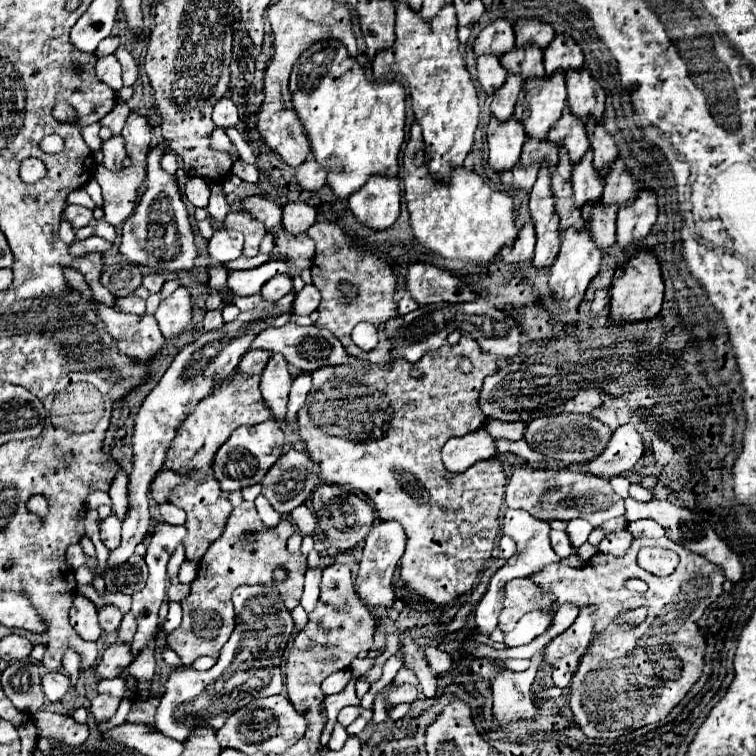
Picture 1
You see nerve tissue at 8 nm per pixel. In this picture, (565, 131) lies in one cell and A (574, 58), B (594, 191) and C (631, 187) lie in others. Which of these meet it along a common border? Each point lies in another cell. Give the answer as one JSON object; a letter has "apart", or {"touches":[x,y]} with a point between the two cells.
{"A":"apart","B":{"touches":[581,156]},"C":"apart"}

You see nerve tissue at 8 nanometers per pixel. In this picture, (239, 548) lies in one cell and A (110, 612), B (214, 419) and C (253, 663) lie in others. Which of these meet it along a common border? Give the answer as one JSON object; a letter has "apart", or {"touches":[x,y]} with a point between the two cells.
{"A":"apart","B":{"touches":[218,537]},"C":{"touches":[234,611]}}

